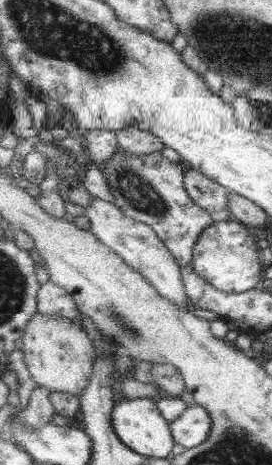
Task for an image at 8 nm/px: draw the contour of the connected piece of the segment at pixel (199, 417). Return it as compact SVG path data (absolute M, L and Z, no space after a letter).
M196 403L171 422L175 442L186 449L198 447L209 438L213 426L209 411Z

